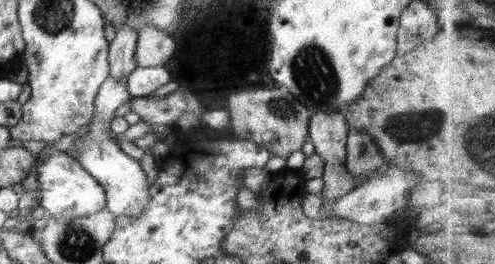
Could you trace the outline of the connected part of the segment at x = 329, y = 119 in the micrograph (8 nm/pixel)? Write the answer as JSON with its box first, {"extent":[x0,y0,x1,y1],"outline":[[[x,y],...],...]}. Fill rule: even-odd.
{"extent":[308,110,355,203],"outline":[[[338,110],[313,113],[308,124],[308,139],[314,144],[315,153],[325,160],[324,174],[322,175],[324,188],[322,190],[323,203],[329,199],[337,199],[355,188],[355,178],[345,167],[346,140],[349,129],[343,114]]]}

